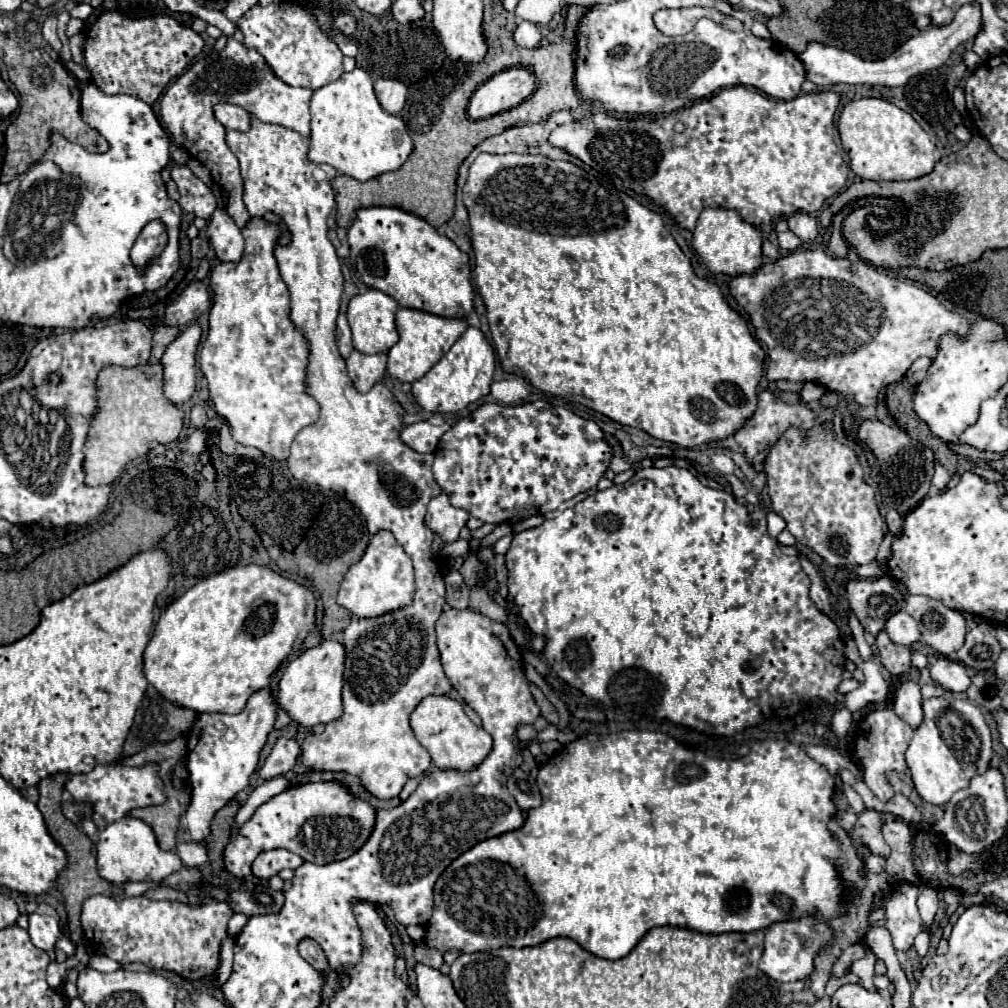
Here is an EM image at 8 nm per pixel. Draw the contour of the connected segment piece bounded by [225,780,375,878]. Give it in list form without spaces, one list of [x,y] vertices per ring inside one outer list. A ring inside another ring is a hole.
[[[339,780],[289,786],[285,792],[259,806],[239,834],[231,838],[225,848],[225,868],[237,878],[245,878],[249,876],[249,868],[257,854],[275,848],[285,848],[313,864],[345,860],[367,842],[373,828],[375,808],[369,802],[355,798]]]

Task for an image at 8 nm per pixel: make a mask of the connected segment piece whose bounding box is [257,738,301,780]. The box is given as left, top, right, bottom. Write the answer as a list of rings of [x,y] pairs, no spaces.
[[[279,738],[277,744],[273,746],[271,754],[267,756],[265,764],[259,768],[259,778],[261,780],[271,780],[275,776],[281,776],[285,772],[291,772],[293,766],[297,764],[299,758],[299,744],[295,740],[287,740],[287,738]]]

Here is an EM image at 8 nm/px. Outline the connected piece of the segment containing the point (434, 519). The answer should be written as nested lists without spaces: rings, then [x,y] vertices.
[[[439,494],[429,502],[425,524],[437,532],[443,542],[455,542],[459,538],[461,528],[469,520],[469,514],[461,508],[451,506],[447,494]]]

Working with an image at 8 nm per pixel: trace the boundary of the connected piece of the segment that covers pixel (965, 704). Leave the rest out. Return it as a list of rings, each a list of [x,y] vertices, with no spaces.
[[[927,698],[923,700],[923,722],[915,728],[915,734],[905,752],[915,790],[929,804],[947,804],[949,798],[965,788],[969,780],[983,774],[991,760],[991,738],[989,726],[985,724],[983,712],[965,698]]]

